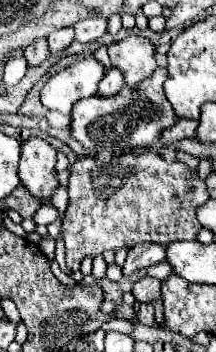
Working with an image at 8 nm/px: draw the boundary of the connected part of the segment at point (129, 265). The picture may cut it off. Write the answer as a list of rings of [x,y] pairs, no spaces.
[[[140,243],[140,245],[134,245],[130,249],[122,271],[124,271],[124,275],[130,275],[136,269],[148,269],[150,265],[156,265],[160,261],[166,261],[166,247],[164,245],[160,245],[160,243]]]

